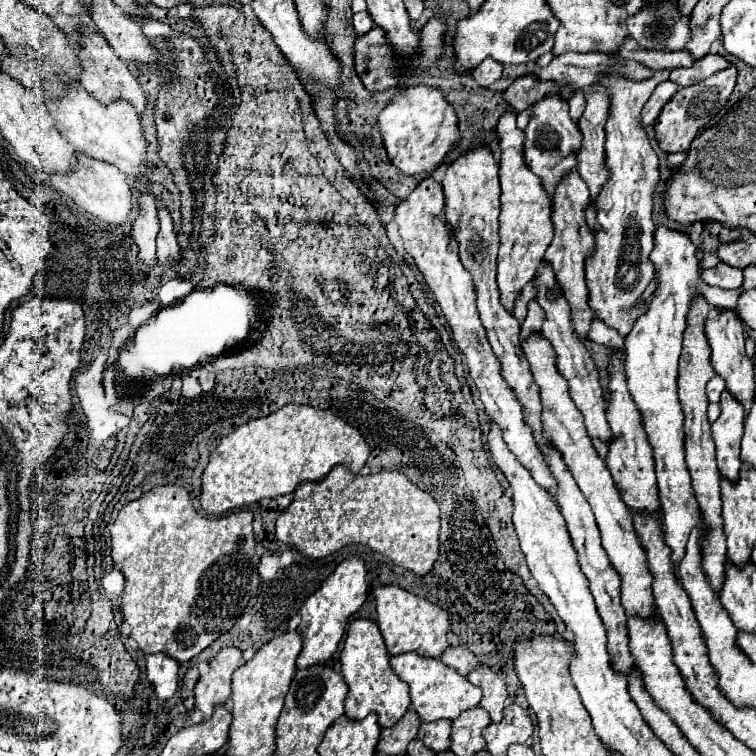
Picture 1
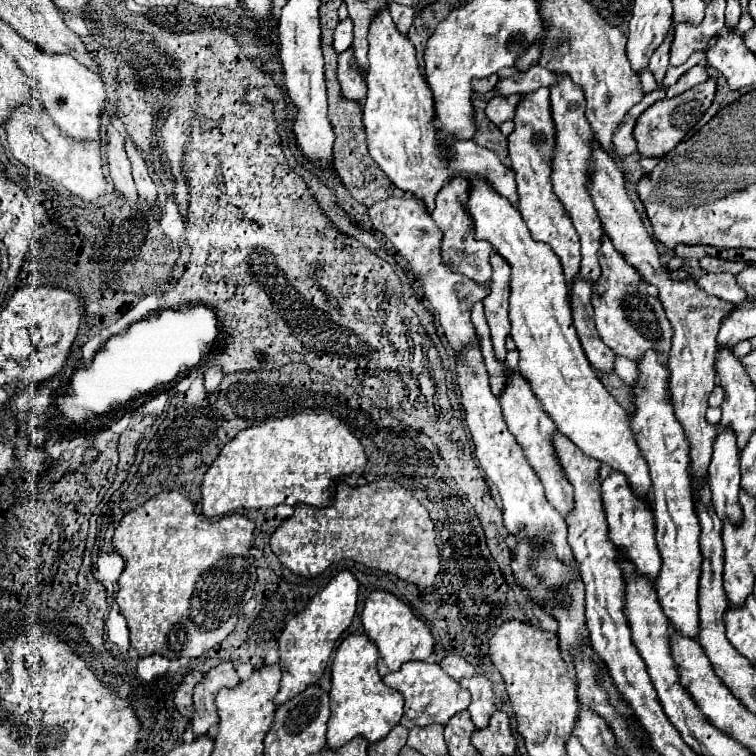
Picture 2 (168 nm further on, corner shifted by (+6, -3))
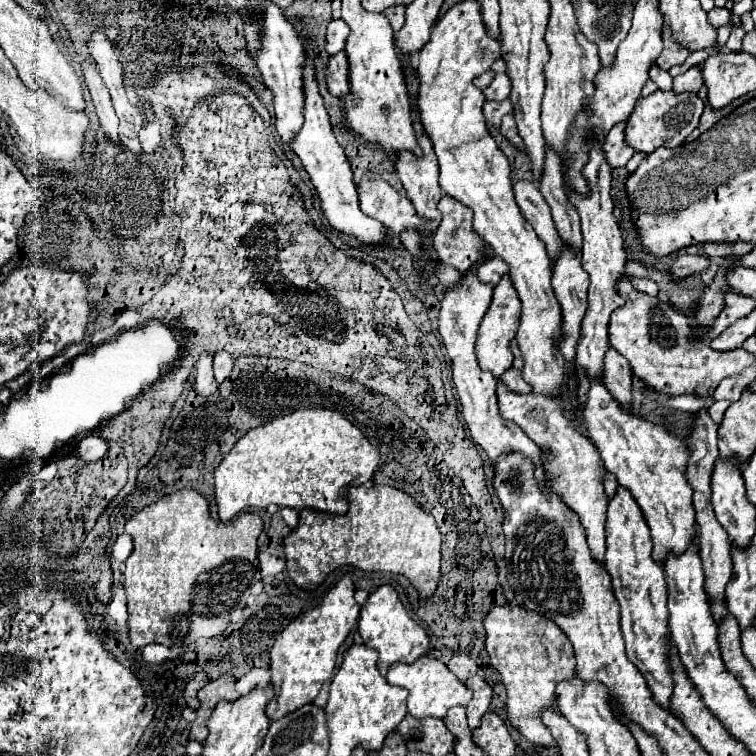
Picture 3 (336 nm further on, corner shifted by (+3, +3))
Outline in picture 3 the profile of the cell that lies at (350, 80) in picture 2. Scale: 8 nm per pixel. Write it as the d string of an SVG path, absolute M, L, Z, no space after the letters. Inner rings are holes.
M338 52L334 56L330 56L328 68L326 68L326 82L328 82L328 90L338 96L344 98L350 92L350 78L348 78L348 60L346 60L346 52Z

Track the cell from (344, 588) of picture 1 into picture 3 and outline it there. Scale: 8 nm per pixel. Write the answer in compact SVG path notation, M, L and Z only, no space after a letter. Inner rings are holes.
M344 574L336 582L336 586L328 590L324 600L316 608L310 608L300 614L278 634L270 650L270 682L274 684L274 698L266 706L266 714L270 716L270 720L282 718L318 696L322 684L332 678L338 648L356 624L358 612L360 608L354 600L354 582L348 574Z

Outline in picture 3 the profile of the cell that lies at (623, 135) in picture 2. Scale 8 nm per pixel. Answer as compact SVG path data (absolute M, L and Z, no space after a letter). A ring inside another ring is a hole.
M626 120L624 124L616 124L604 142L604 152L606 152L606 160L612 168L618 166L626 166L626 162L634 156L634 148L630 148L624 140L624 128L626 128Z

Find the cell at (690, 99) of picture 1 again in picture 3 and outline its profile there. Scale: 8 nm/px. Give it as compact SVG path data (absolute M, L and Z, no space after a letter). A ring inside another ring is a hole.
M656 90L654 94L642 98L640 104L630 114L628 124L626 124L626 142L634 150L644 152L644 154L650 154L660 146L666 146L666 148L680 146L684 144L686 136L698 126L702 112L704 112L704 100L694 92L676 94L676 92Z

